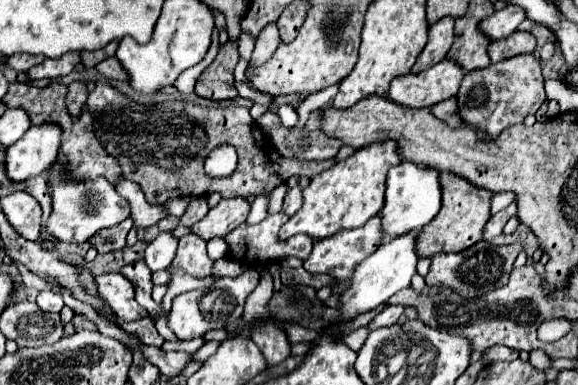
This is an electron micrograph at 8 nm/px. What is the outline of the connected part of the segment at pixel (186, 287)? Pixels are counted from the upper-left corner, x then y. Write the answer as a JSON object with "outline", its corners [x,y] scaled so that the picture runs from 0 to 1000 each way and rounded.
{"outline":[[[301,694],[301,714],[298,714],[298,730],[291,740],[291,756],[277,787],[277,803],[284,813],[294,808],[294,792],[298,792],[298,777],[318,756],[329,756],[329,751],[343,751],[343,745],[363,745],[370,730],[375,730],[377,722],[369,717],[360,717],[355,722],[339,722],[325,709],[318,709],[315,699],[304,699]]]}

